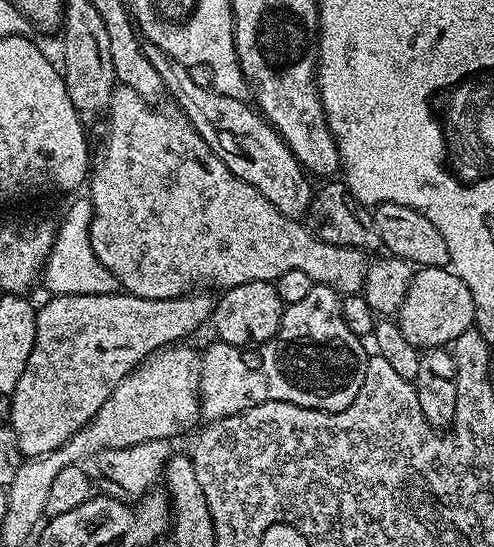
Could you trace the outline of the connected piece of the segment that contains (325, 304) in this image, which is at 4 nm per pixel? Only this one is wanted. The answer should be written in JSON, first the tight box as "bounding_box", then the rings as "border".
{"bounding_box":[199,285,367,421],"border":[[[315,285],[303,301],[288,304],[281,313],[281,327],[266,343],[252,349],[232,347],[220,341],[199,355],[200,418],[205,421],[226,419],[240,411],[251,409],[260,403],[294,403],[300,407],[313,407],[317,411],[341,411],[359,393],[365,376],[367,350],[361,339],[349,328],[341,312],[342,296],[330,287]]]}

